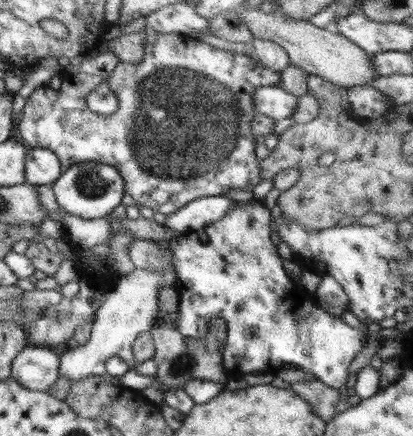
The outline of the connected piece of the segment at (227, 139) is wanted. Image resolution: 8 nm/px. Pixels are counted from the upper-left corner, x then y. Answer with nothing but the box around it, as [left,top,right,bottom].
[18,33,281,216]

